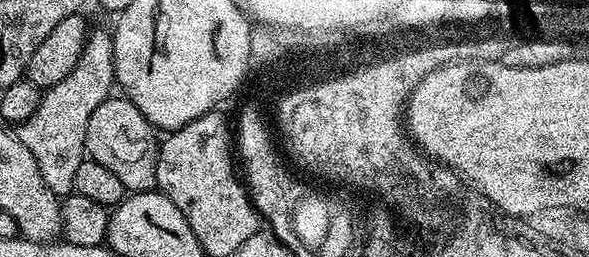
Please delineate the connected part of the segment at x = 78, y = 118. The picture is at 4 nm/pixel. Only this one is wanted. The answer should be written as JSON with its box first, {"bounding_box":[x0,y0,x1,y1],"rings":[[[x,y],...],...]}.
{"bounding_box":[18,29,116,196],"rings":[[[92,29],[87,35],[81,60],[77,60],[77,68],[73,68],[61,84],[50,87],[37,112],[18,127],[18,138],[29,152],[33,152],[33,160],[37,160],[45,184],[56,196],[66,196],[74,191],[77,168],[81,168],[85,160],[85,128],[89,128],[89,116],[97,112],[97,104],[112,97],[116,81],[111,36],[110,29]]]}

